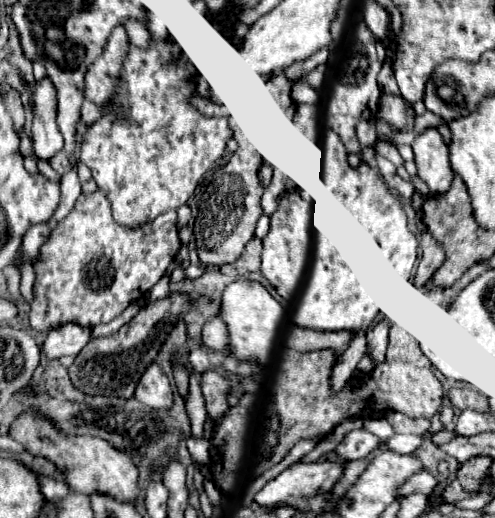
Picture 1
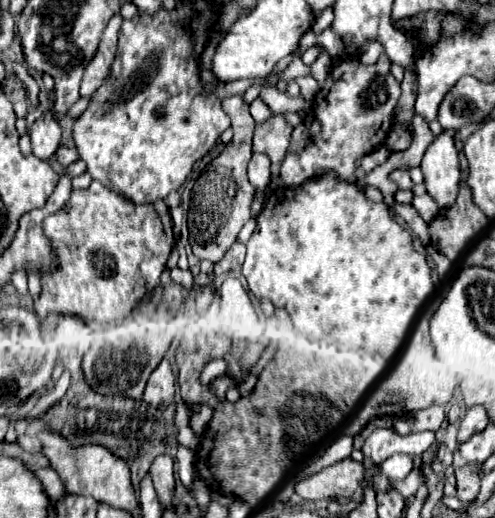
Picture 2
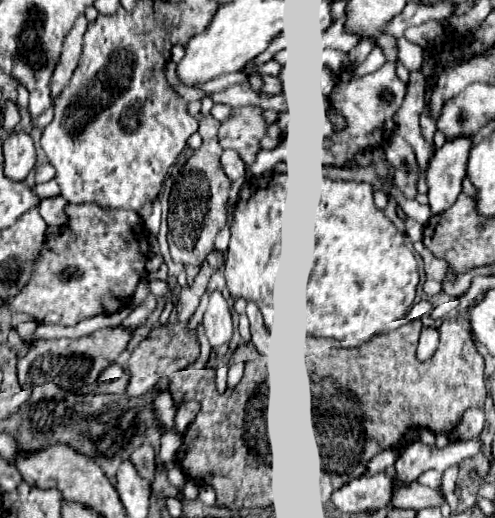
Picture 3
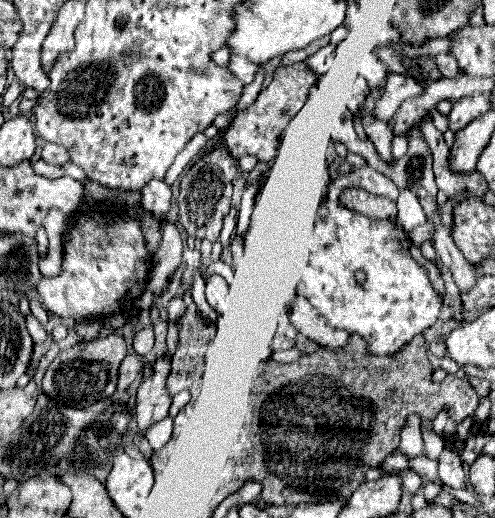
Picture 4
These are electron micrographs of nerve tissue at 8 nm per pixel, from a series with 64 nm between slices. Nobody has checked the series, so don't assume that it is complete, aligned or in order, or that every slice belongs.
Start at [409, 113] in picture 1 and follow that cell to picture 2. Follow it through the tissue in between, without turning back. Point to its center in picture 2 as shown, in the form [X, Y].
[400, 139]

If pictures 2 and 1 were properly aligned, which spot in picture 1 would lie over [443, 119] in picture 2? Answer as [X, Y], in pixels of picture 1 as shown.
[426, 100]

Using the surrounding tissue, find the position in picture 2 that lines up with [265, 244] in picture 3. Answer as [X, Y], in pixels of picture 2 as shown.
[289, 250]

